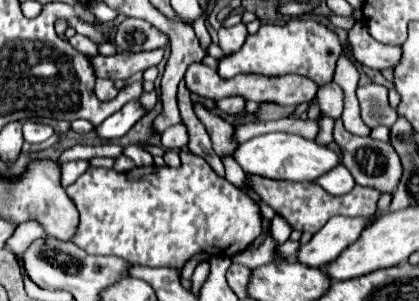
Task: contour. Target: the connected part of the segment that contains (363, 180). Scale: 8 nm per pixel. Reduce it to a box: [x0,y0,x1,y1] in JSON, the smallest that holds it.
[333,120,403,192]

